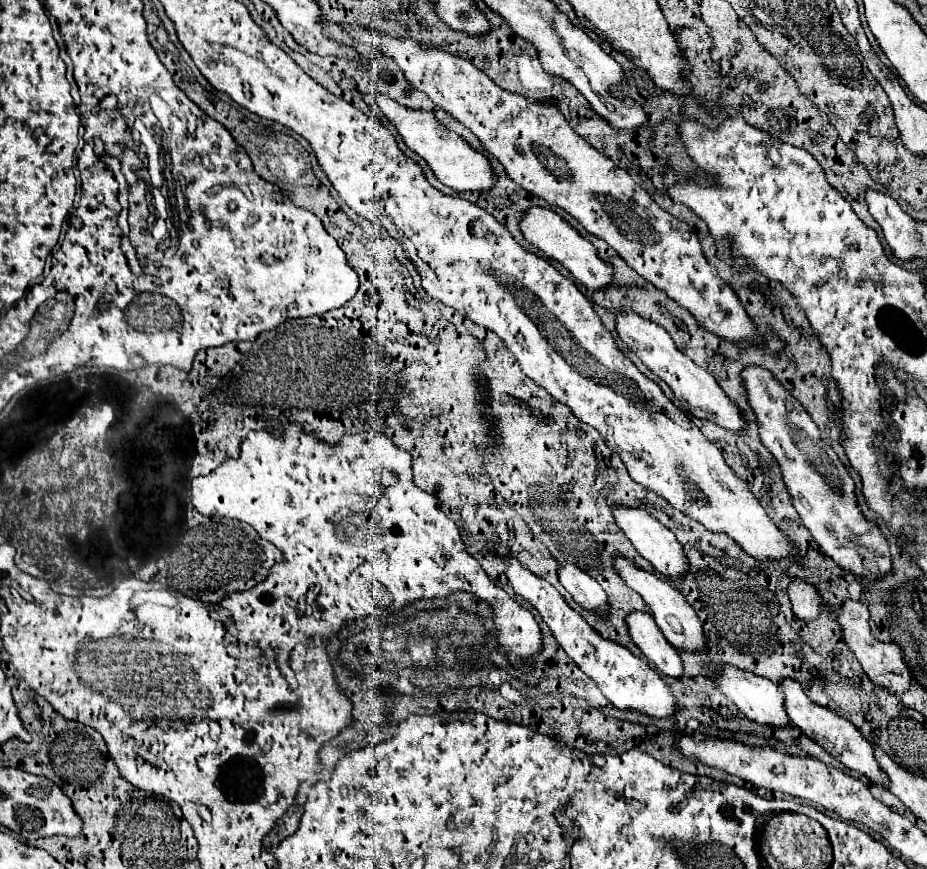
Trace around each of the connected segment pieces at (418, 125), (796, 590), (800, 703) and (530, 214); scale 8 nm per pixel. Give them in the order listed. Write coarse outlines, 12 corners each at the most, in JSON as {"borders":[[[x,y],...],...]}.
{"borders":[[[373,98],[455,192],[489,192],[491,160],[427,110]],[[805,582],[789,586],[789,598],[797,618],[819,616],[821,598]],[[795,680],[779,684],[791,722],[849,770],[887,788],[869,740],[811,702]],[[533,206],[525,238],[587,290],[613,282],[613,266],[567,220]]]}

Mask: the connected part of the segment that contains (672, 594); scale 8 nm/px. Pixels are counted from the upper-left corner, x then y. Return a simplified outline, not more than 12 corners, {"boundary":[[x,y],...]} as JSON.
{"boundary":[[615,558],[619,576],[641,594],[665,638],[705,652],[703,626],[667,580]]}

